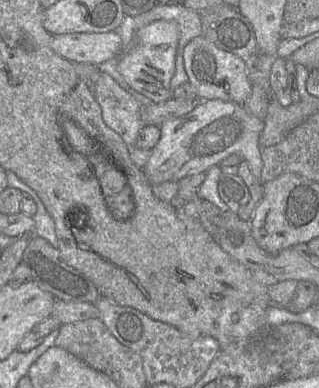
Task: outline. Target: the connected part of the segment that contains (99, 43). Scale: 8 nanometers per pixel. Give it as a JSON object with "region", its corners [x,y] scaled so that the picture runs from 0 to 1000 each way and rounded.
{"region":[[[370,80],[329,85],[213,85],[163,95],[160,124],[201,152],[232,165],[301,170],[367,149],[382,129]]]}

